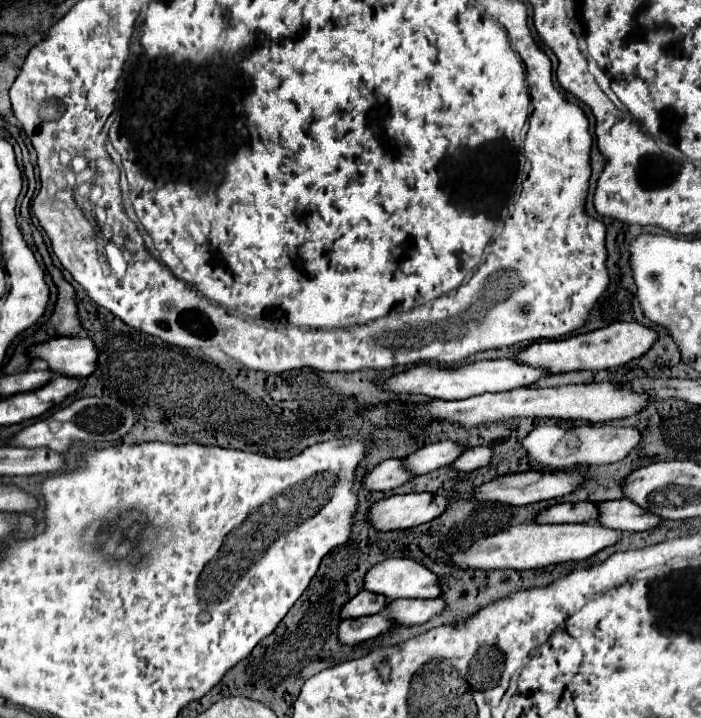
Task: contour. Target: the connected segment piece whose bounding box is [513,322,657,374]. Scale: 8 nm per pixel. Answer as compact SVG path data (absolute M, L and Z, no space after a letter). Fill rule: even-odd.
M613 322L605 328L571 336L565 340L551 340L551 342L535 342L527 348L523 348L515 360L521 360L523 364L531 366L541 366L547 368L549 372L561 374L561 372L571 372L571 370L605 370L605 368L615 368L623 366L633 358L643 356L645 352L651 350L651 346L657 342L657 332L653 328L647 328L639 322Z

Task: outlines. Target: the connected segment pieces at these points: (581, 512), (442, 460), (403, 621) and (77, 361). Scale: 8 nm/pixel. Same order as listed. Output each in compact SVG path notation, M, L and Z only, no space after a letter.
M593 502L557 504L543 510L537 516L539 524L563 524L563 522L595 522L599 520L599 508Z
M441 440L441 442L435 442L435 444L423 446L415 454L407 456L405 466L415 476L427 474L427 472L433 472L437 468L453 464L453 460L457 460L463 454L463 450L465 450L463 444L457 444L453 440Z
M393 600L389 602L385 614L401 626L413 626L413 624L425 624L433 616L441 614L445 610L445 600Z
M89 336L51 338L29 350L33 358L49 362L49 368L63 376L87 378L97 370L97 346Z

